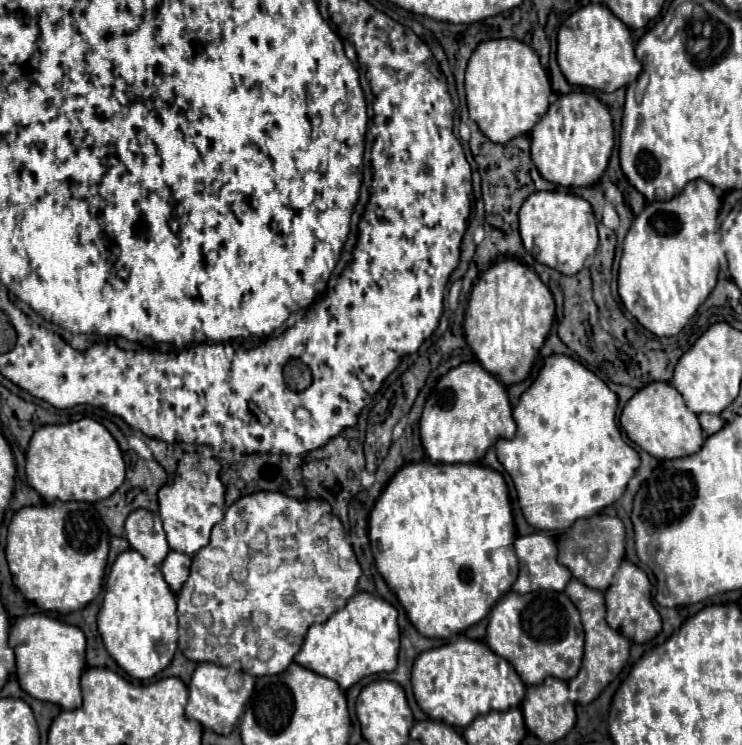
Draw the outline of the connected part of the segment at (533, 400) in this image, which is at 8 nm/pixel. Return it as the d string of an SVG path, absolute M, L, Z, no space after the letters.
M552 354L544 360L544 366L538 374L538 378L532 382L532 386L520 396L520 402L518 406L514 408L514 422L518 426L516 430L516 436L512 440L504 440L500 438L496 442L496 454L498 454L498 460L500 464L504 466L504 470L510 474L512 482L514 482L514 488L516 488L516 494L518 494L518 504L522 508L522 514L524 518L528 520L530 526L538 528L538 530L568 530L576 520L580 518L590 518L594 514L598 514L600 510L604 510L606 506L614 504L626 490L626 484L628 480L634 476L636 468L640 466L640 456L634 448L630 448L624 440L622 440L622 434L616 426L616 406L618 406L618 398L616 394L590 370L586 370L580 362L572 360L570 356L562 356L562 354Z

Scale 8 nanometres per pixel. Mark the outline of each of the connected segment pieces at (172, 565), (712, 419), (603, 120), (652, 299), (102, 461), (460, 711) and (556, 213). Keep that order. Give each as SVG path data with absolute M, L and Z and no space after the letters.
M172 550L166 556L166 560L162 562L162 574L164 574L164 580L170 586L170 590L176 594L182 588L182 584L188 580L188 574L190 574L190 556Z
M700 414L698 420L700 420L700 426L704 430L704 436L712 436L718 430L722 430L722 426L724 426L724 420L716 414Z
M588 92L560 96L530 132L530 152L542 178L564 188L592 186L608 168L614 148L614 126L608 108Z
M694 180L672 200L648 204L624 238L618 296L624 308L658 338L676 336L716 286L718 252L726 252L720 234L722 222L718 225L719 210L716 190L704 180Z
M92 418L70 424L42 426L34 432L26 454L28 484L46 504L54 500L98 502L112 496L124 482L124 460L118 442Z
M460 636L458 640L434 650L422 652L412 668L412 688L418 706L438 722L454 728L466 728L476 716L490 710L508 710L520 706L526 686L516 670L484 642Z
M534 192L520 208L520 238L536 262L566 274L578 274L596 252L598 230L592 206L580 196L566 192Z

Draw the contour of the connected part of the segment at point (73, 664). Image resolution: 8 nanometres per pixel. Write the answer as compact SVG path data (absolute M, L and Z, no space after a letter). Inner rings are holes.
M28 614L16 618L10 629L10 648L14 650L16 676L24 692L32 698L58 704L62 710L82 706L80 676L86 668L86 638L78 626L64 624L44 614Z

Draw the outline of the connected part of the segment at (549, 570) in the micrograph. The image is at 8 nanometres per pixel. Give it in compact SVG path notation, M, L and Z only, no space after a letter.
M528 534L514 542L516 556L520 560L520 576L512 586L520 594L532 590L556 590L562 592L572 578L570 570L558 562L558 550L552 536Z

